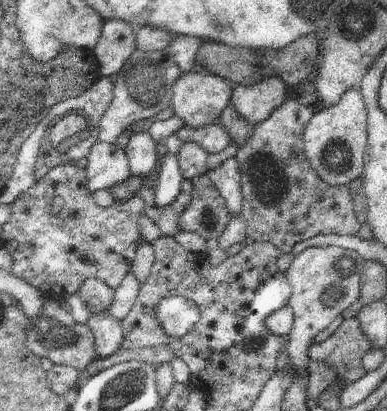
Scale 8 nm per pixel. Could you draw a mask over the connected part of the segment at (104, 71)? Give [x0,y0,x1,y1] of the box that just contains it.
[92,19,136,76]

